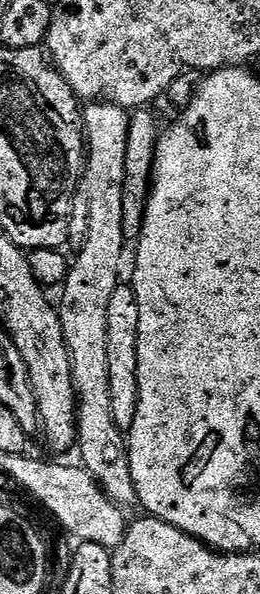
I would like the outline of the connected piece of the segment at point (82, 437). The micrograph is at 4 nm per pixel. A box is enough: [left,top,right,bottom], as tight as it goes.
[59,104,138,508]

